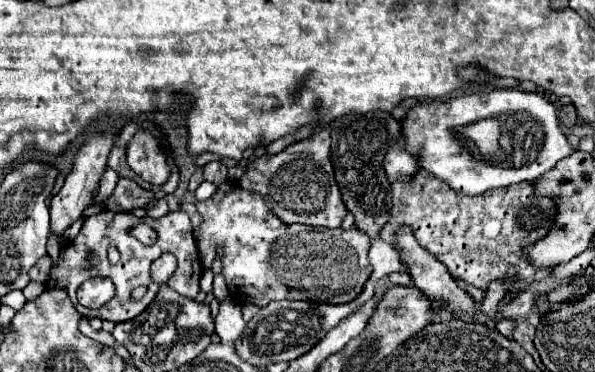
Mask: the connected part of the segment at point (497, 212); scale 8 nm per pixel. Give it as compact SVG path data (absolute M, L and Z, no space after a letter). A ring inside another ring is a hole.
M419 170L409 182L393 182L391 184L391 192L393 192L393 208L391 208L391 218L389 222L383 226L383 230L379 232L379 238L383 238L385 242L389 242L395 250L397 248L397 230L407 226L411 228L415 240L429 252L433 254L437 260L441 260L455 278L463 280L469 286L475 288L487 288L493 280L499 278L507 278L507 276L518 277L519 283L513 283L513 291L506 294L497 307L503 309L510 304L515 297L518 297L523 290L530 284L535 282L535 274L539 270L531 268L531 264L527 264L527 258L519 252L519 248L523 244L531 244L539 238L545 236L545 232L549 232L551 222L555 218L555 210L551 206L551 202L547 198L535 198L533 196L533 186L531 184L513 184L513 186L505 186L505 188L497 188L491 192L485 192L483 196L459 196L451 186L443 184L439 178Z

